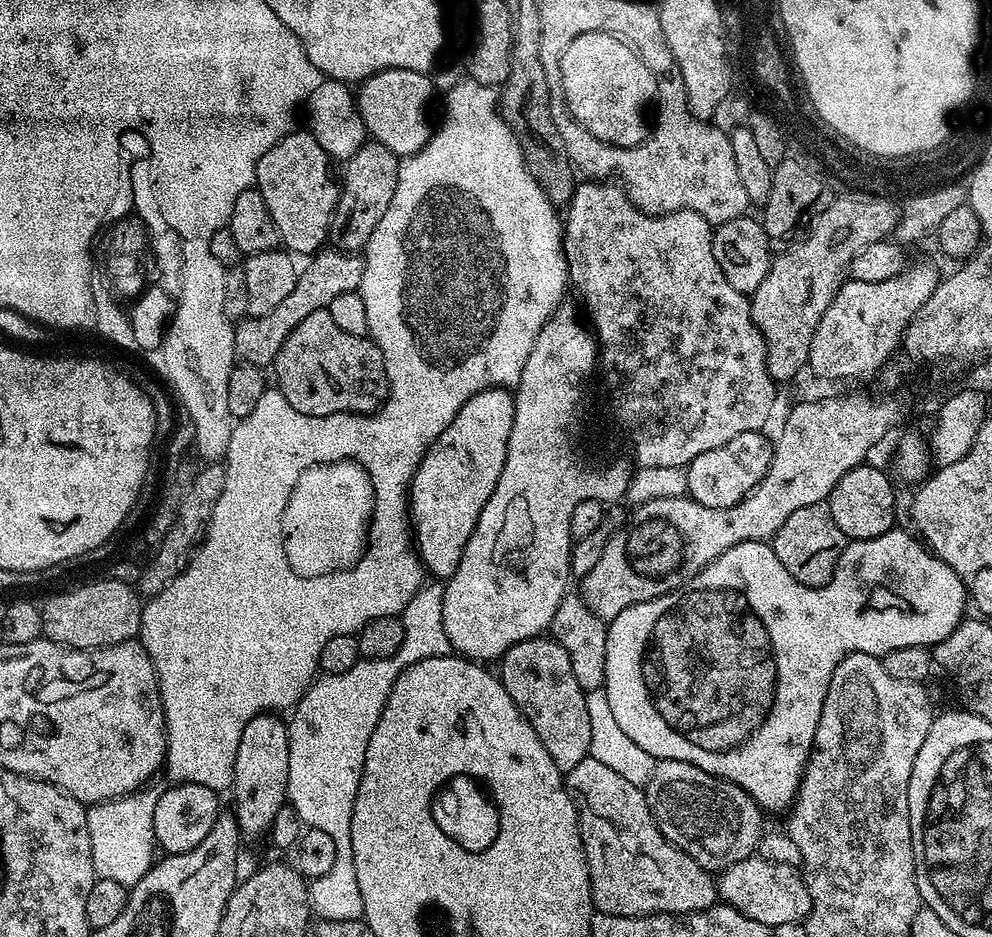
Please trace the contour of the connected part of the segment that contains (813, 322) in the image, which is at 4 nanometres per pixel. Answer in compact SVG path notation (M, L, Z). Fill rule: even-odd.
M851 191L829 202L826 210L813 220L803 239L785 247L781 251L785 252L773 259L766 278L762 278L762 286L750 294L752 321L766 342L766 366L777 382L792 380L808 368L814 330L818 330L822 314L826 314L830 302L844 284L848 263L866 246L895 233L901 213L895 199Z

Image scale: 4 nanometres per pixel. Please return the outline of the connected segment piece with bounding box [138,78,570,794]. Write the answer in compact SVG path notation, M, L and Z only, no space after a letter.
M471 78L465 79L465 81L465 84L464 81L457 82L453 88L447 89L448 101L444 104L444 121L441 124L439 121L438 127L428 140L428 144L422 146L420 152L415 152L412 156L405 156L401 159L398 166L398 186L394 186L394 198L390 198L390 206L386 206L386 214L382 214L382 222L378 222L378 226L374 226L374 234L370 234L368 244L362 250L364 273L358 291L363 304L366 306L368 336L375 340L382 350L382 358L386 362L388 397L371 414L343 412L342 414L330 414L329 416L311 416L294 410L294 406L290 406L290 402L286 402L286 398L279 390L265 390L262 398L258 398L258 406L254 406L254 410L250 410L250 414L241 416L235 421L230 434L230 446L222 461L224 465L222 494L218 498L218 502L214 502L212 517L208 520L203 540L193 551L192 558L182 570L182 574L178 574L178 578L174 578L174 582L170 582L170 586L163 588L157 596L151 597L143 605L140 613L140 634L138 639L146 650L146 654L152 659L152 665L156 671L156 680L160 683L160 706L164 709L164 733L168 736L168 748L164 751L162 768L165 773L168 771L169 781L177 784L206 786L218 794L223 793L223 788L224 791L231 789L232 779L234 778L234 758L238 750L238 742L242 738L242 730L246 730L246 722L250 722L250 718L255 716L268 714L273 710L280 710L276 708L285 708L285 710L295 708L297 702L303 698L304 691L312 685L313 680L317 679L322 646L326 646L326 642L330 642L330 638L356 636L360 629L367 626L374 618L400 616L403 613L405 606L410 602L410 598L414 598L414 594L418 594L418 590L424 587L426 583L426 569L424 563L420 561L420 554L414 543L414 533L410 523L412 475L418 470L426 450L436 441L438 434L442 434L442 430L446 430L450 426L450 422L454 422L454 414L458 414L458 410L462 410L462 406L466 406L466 402L470 402L470 398L474 394L484 392L487 388L515 389L516 383L522 378L522 366L526 366L526 358L530 358L530 350L534 350L534 338L538 338L542 326L556 313L557 308L561 307L563 300L560 299L564 296L564 287L567 289L570 284L568 261L564 255L564 229L561 217L559 215L556 217L557 209L548 200L548 195L544 193L542 186L533 178L532 172L528 169L528 163L524 160L524 149L520 146L520 140L512 133L510 126L506 126L506 122L500 117L497 89L491 84L479 84L478 81Z

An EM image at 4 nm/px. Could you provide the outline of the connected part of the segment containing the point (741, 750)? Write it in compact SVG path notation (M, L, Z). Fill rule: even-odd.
M893 526L889 532L878 538L869 540L849 540L842 550L842 558L838 558L838 566L828 584L820 588L811 588L798 582L778 562L778 554L774 554L771 543L763 540L742 542L738 546L730 546L714 562L710 562L690 582L690 586L677 588L675 592L667 592L665 596L654 598L650 602L638 602L618 618L608 624L606 638L606 678L603 690L608 695L610 710L618 726L622 726L625 734L646 754L658 760L677 760L690 762L702 770L721 776L724 780L734 782L742 790L746 790L759 804L765 813L783 813L791 809L792 801L800 788L800 777L812 753L814 734L818 730L818 722L822 718L822 706L826 702L826 694L830 686L830 678L834 670L855 652L865 652L871 656L883 657L890 650L898 650L902 646L935 646L950 638L961 620L965 619L966 580L959 576L946 562L942 562L911 531L903 532L900 526Z

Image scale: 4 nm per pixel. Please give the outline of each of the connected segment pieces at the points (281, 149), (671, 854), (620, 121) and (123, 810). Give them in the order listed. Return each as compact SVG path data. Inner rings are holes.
M293 130L266 154L256 167L255 187L266 198L266 210L278 226L281 245L293 254L315 254L325 247L328 227L340 197L340 184L332 177L333 165L322 146L307 130Z
M591 754L582 758L574 770L566 774L566 787L576 812L580 815L580 837L590 874L592 903L608 916L651 916L657 912L701 912L718 900L718 884L713 873L707 872L694 858L675 848L658 830L650 814L643 787L626 782L614 770L598 762Z
M586 31L572 39L560 59L558 83L562 86L564 106L569 116L604 144L634 148L647 136L645 110L655 101L658 81L636 52L620 39L602 31Z
M152 786L139 788L129 796L116 800L105 800L88 808L88 829L90 830L90 854L97 877L120 883L125 890L151 870L158 852L154 834L154 806L160 792Z

